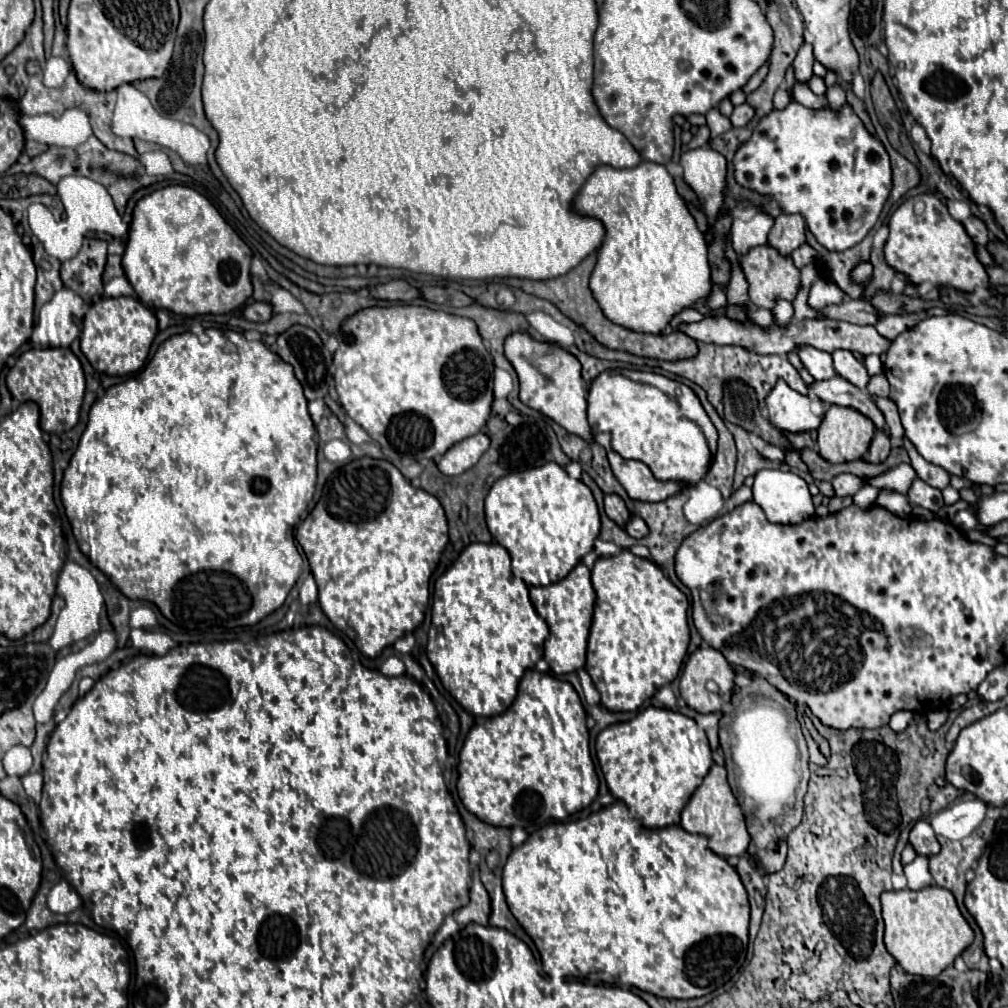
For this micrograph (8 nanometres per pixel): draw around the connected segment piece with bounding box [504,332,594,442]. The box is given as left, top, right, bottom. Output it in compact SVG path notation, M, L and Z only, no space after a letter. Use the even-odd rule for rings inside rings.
M514 332L506 336L504 356L514 366L520 380L520 400L558 422L570 434L580 436L586 442L594 442L586 420L586 384L582 378L582 364L574 354L554 342L536 340L526 332Z

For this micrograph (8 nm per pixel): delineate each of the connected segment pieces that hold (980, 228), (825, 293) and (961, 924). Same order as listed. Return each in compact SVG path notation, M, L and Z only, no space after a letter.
M970 218L970 220L964 224L964 228L966 228L968 236L970 236L976 244L980 244L980 246L988 246L988 244L992 242L990 232L988 232L986 224L984 224L980 218Z
M816 280L810 288L810 296L808 296L808 306L822 310L830 304L838 304L842 298L842 290L832 282L832 280Z
M924 888L924 890L896 890L896 892L884 892L882 894L882 918L886 924L884 932L884 944L888 952L896 958L896 962L908 972L916 976L938 976L942 970L954 964L954 958L962 954L974 940L974 932L962 912L958 910L958 904L950 890L944 888Z

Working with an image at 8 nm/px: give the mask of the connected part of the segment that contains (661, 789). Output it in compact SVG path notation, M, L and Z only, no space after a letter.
M648 706L638 712L632 720L612 724L604 728L596 738L596 756L606 778L606 784L612 792L614 802L626 802L630 814L642 822L646 828L664 828L680 826L680 815L692 792L702 784L702 778L712 766L712 752L706 738L706 732L688 716L672 712L668 708Z

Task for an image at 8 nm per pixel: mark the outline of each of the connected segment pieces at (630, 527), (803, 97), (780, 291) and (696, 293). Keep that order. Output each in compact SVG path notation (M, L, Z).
M632 516L632 520L626 524L626 532L628 532L632 538L640 540L640 538L644 538L644 536L646 536L650 530L648 530L646 522L642 522L642 518Z
M794 84L794 92L792 92L794 100L798 100L802 106L810 108L810 110L826 110L828 108L828 100L826 96L816 96L808 86L804 84Z
M756 246L746 256L740 256L740 266L750 284L748 296L756 306L774 308L776 300L780 300L780 298L794 302L794 298L800 290L800 270L794 266L790 256L778 254L778 250L774 250L772 246Z
M648 160L630 170L600 166L582 186L574 200L574 208L580 214L600 218L606 226L598 262L590 276L590 288L606 318L636 332L660 334L670 320L686 308L694 308L708 318L710 314L716 314L716 310L710 310L706 304L712 292L712 278L704 234L698 230L692 214L686 208L686 202L676 192L674 180L666 166Z

